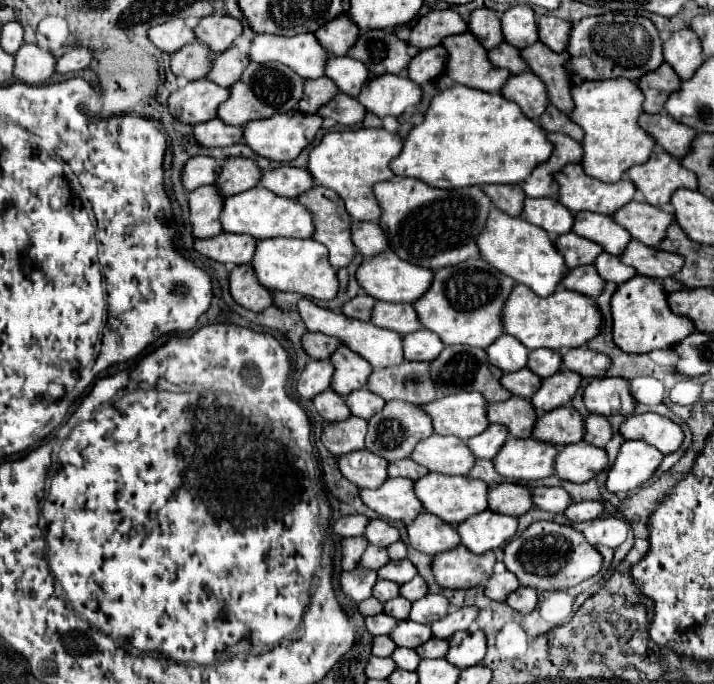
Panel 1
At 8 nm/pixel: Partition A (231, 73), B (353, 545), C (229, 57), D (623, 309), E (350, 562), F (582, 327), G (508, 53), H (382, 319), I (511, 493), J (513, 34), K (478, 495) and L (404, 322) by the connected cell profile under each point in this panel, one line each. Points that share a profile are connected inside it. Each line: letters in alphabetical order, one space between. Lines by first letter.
A C
B E
D
F
G
H L
I
J
K

